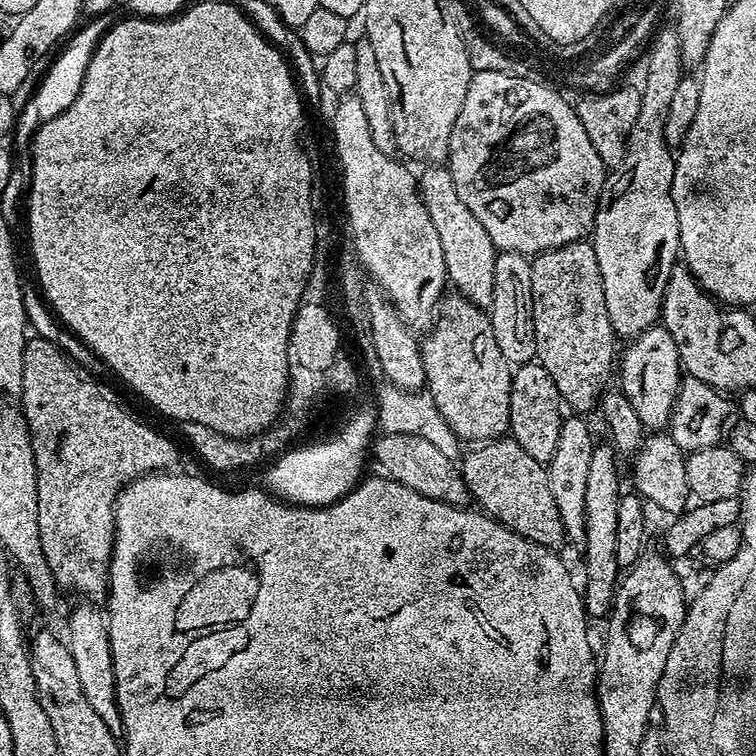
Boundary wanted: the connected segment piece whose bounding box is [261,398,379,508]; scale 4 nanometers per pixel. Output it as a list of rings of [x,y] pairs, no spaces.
[[[370,398],[361,402],[360,407],[352,409],[340,422],[332,436],[308,444],[298,444],[286,451],[264,474],[261,485],[269,495],[285,503],[297,504],[300,507],[327,507],[342,496],[353,491],[365,475],[364,466],[370,458],[372,441],[375,439],[378,425],[377,401]]]

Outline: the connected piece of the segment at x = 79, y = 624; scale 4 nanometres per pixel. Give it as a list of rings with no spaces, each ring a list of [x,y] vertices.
[[[86,600],[79,602],[80,604],[76,605],[68,616],[66,643],[74,659],[82,691],[88,703],[98,718],[104,721],[111,736],[121,739],[124,735],[124,723],[121,720],[121,712],[117,708],[116,679],[114,678],[107,621],[103,613],[95,609],[97,607],[93,603]]]

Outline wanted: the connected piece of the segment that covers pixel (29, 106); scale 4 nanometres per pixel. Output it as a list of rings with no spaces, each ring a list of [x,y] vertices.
[[[111,11],[91,17],[87,21],[88,25],[85,23],[79,30],[73,31],[67,43],[55,53],[56,61],[49,66],[48,73],[41,78],[36,93],[25,102],[24,108],[22,104],[19,109],[14,125],[14,137],[16,136],[18,147],[27,149],[31,145],[32,137],[41,126],[50,122],[50,118],[58,118],[58,114],[66,111],[74,102],[74,98],[78,98],[78,94],[82,90],[82,82],[86,78],[86,70],[90,66],[90,58],[100,45],[101,38],[112,29],[113,24],[117,23],[118,16],[116,15],[115,11]]]

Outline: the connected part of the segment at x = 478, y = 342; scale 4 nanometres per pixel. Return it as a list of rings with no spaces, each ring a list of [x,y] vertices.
[[[448,294],[438,305],[438,315],[431,325],[428,337],[423,337],[420,352],[424,356],[424,383],[438,413],[449,424],[450,430],[461,441],[483,442],[497,439],[509,431],[510,390],[513,369],[498,350],[491,319],[476,305],[459,294]]]

